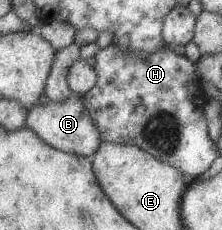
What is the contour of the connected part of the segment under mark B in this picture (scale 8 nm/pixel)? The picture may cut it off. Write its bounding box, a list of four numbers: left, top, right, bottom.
[26,92,102,157]

